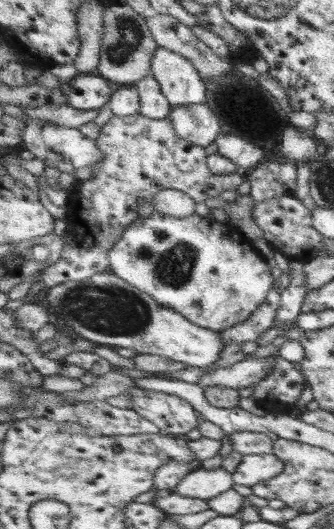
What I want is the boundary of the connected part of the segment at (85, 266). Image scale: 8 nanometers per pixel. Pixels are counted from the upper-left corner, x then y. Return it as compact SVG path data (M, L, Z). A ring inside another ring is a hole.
M141 113L131 116L113 115L110 120L101 127L99 138L95 140L99 148L105 152L105 161L98 162L92 167L93 177L86 181L77 182L69 193L69 203L66 206L66 223L74 230L70 245L66 245L59 262L46 268L37 281L43 282L46 289L69 281L86 281L94 275L111 270L108 253L122 239L124 232L138 219L140 203L138 199L144 198L151 201L156 194L166 189L176 189L190 195L195 202L206 202L212 197L222 195L224 191L237 193L239 185L247 179L244 171L226 175L216 175L208 165L208 153L204 147L191 143L184 139L175 130L175 124L166 119L152 119Z

